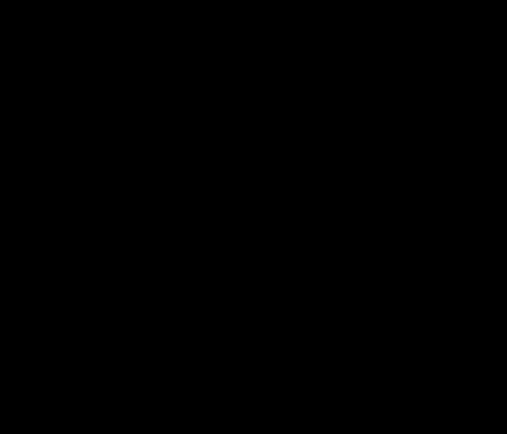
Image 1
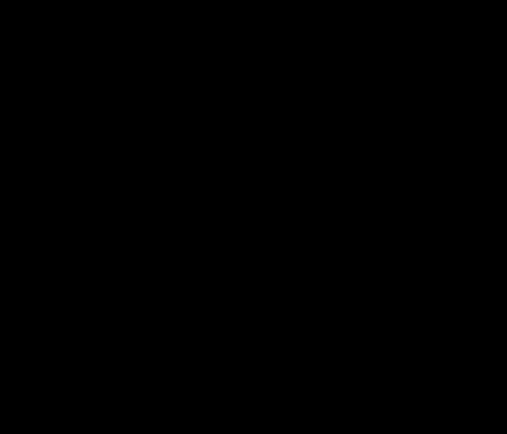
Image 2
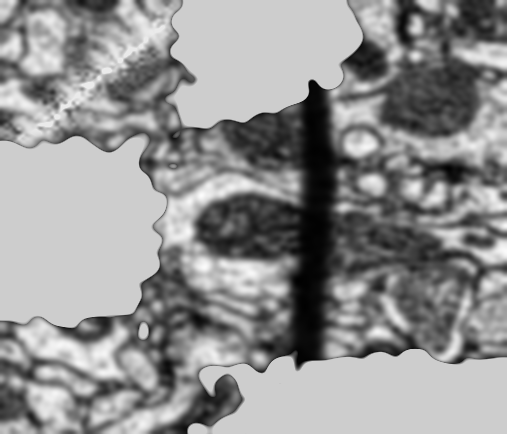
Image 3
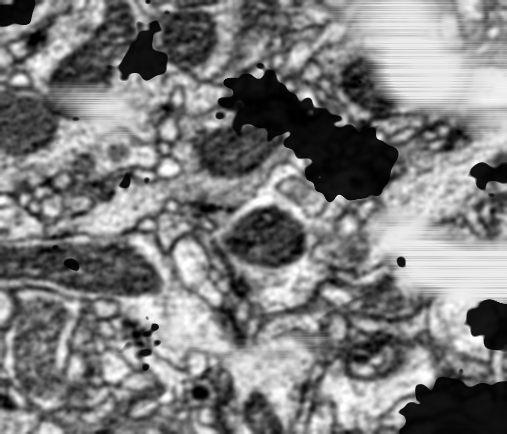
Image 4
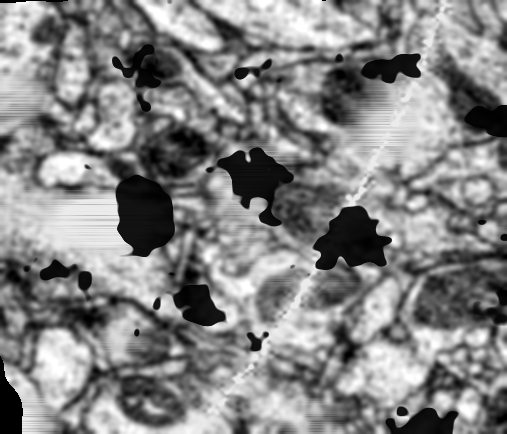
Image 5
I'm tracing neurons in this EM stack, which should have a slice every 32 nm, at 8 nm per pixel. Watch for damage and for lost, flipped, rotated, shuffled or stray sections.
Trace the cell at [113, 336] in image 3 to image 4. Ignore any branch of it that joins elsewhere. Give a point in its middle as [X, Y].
[357, 405]

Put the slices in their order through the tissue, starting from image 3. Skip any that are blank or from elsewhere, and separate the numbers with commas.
3, 5, 4

